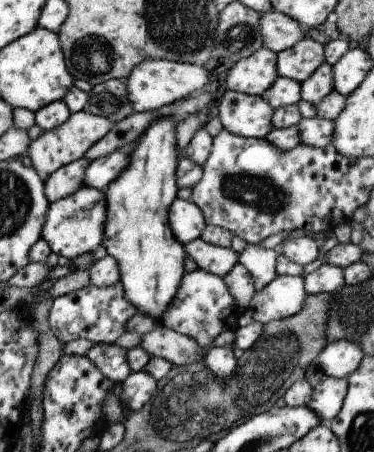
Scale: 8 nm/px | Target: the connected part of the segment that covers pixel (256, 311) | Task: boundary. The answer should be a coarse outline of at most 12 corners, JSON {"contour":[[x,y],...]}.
{"contour":[[276,275],[243,309],[265,324],[298,313],[302,276]]}

